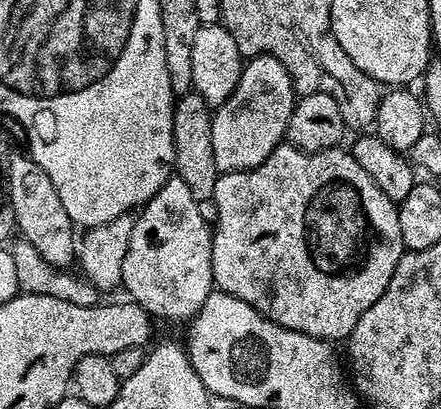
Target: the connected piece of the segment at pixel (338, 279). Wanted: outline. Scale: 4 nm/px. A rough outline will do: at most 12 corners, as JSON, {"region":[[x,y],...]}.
{"region":[[349,150],[219,174],[217,290],[345,340],[403,253]]}

